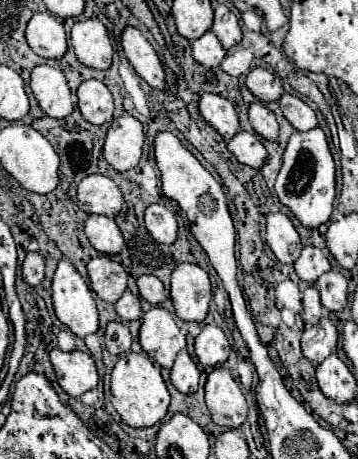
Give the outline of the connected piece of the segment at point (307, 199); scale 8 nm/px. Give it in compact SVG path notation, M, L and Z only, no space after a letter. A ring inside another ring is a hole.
M321 128L307 132L293 132L283 154L283 166L273 186L281 204L285 204L293 216L305 228L319 228L331 218L335 200L335 162L329 152L327 138Z

